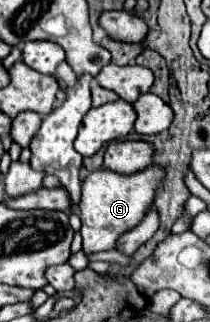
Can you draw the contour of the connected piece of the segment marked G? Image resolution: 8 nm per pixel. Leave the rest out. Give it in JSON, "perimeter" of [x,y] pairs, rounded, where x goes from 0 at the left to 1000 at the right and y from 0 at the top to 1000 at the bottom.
{"perimeter":[[[719,516],[624,547],[557,540],[529,528],[462,528],[424,540],[386,571],[376,627],[376,677],[395,689],[395,783],[443,789],[538,776],[576,727],[643,708],[690,671],[690,658],[729,640],[729,590],[748,590],[748,528],[729,528]]]}

